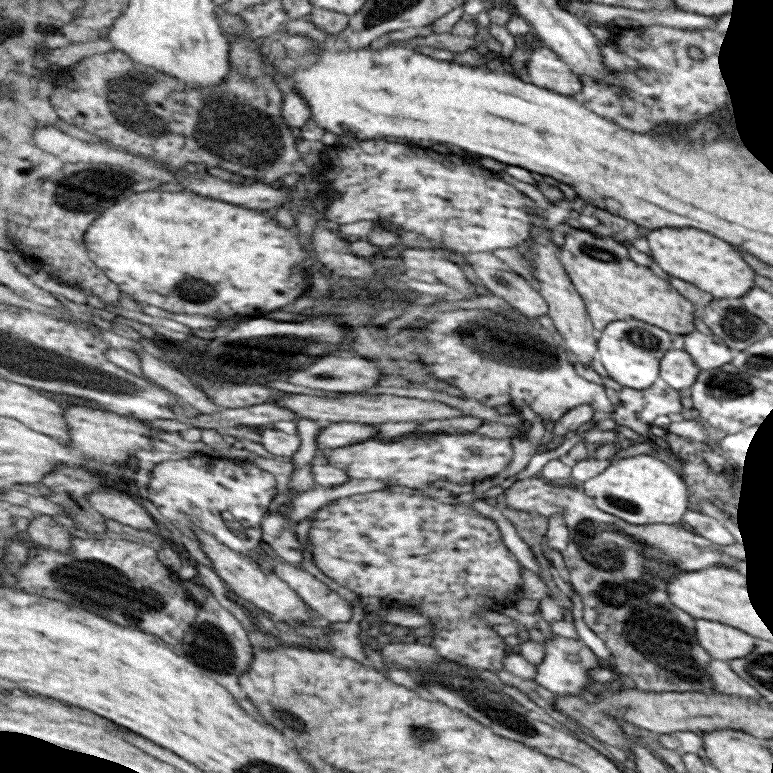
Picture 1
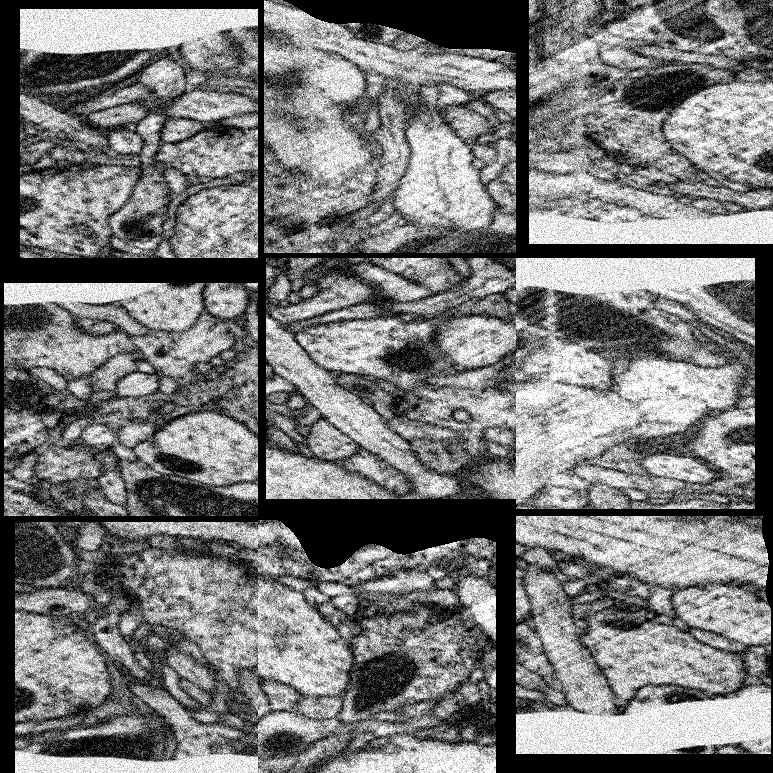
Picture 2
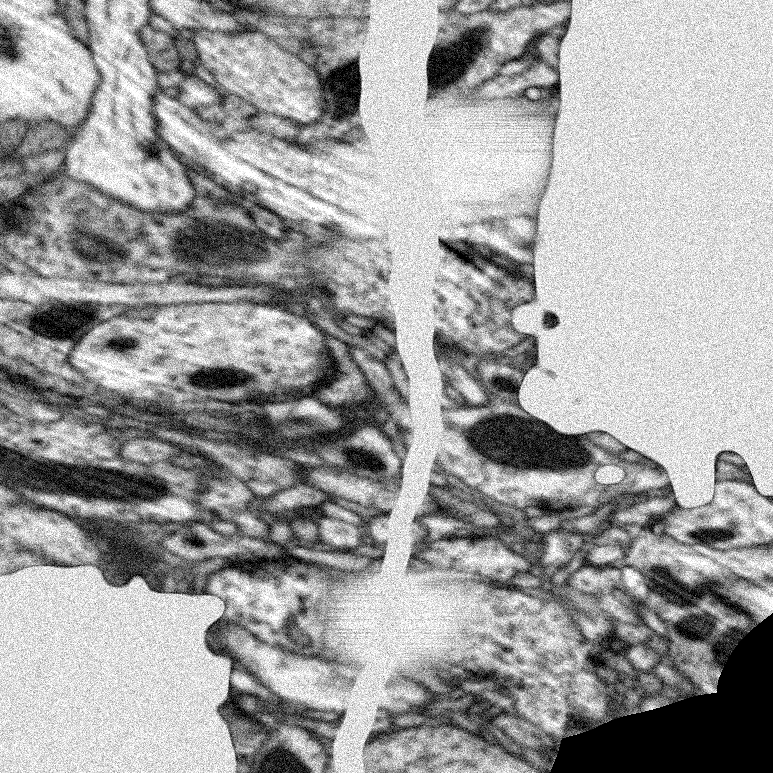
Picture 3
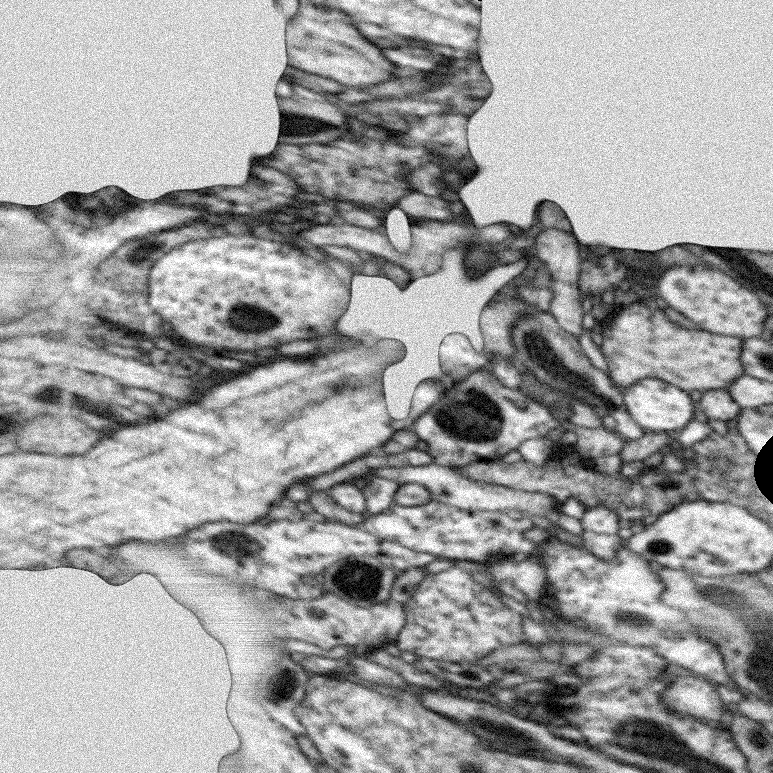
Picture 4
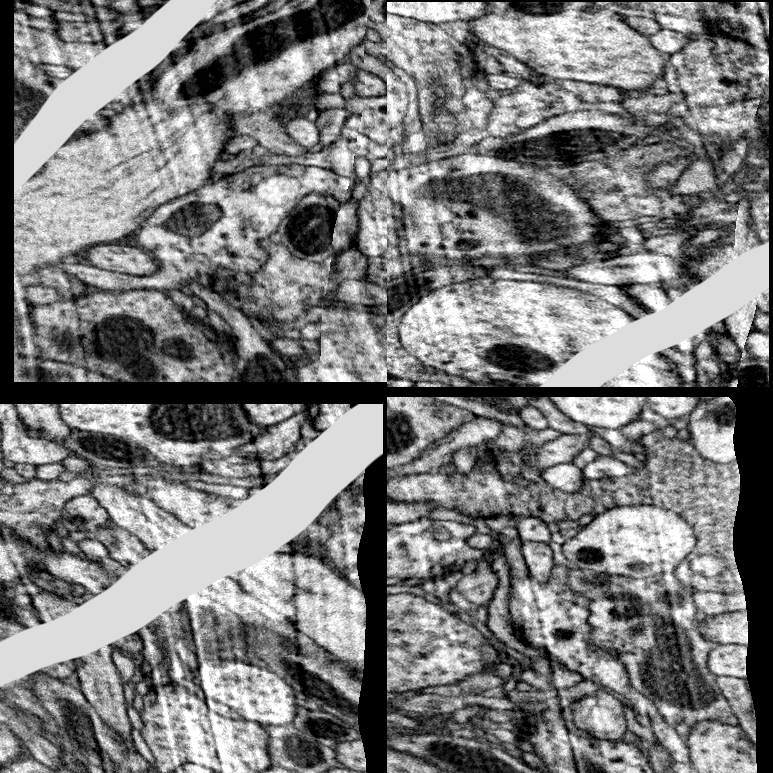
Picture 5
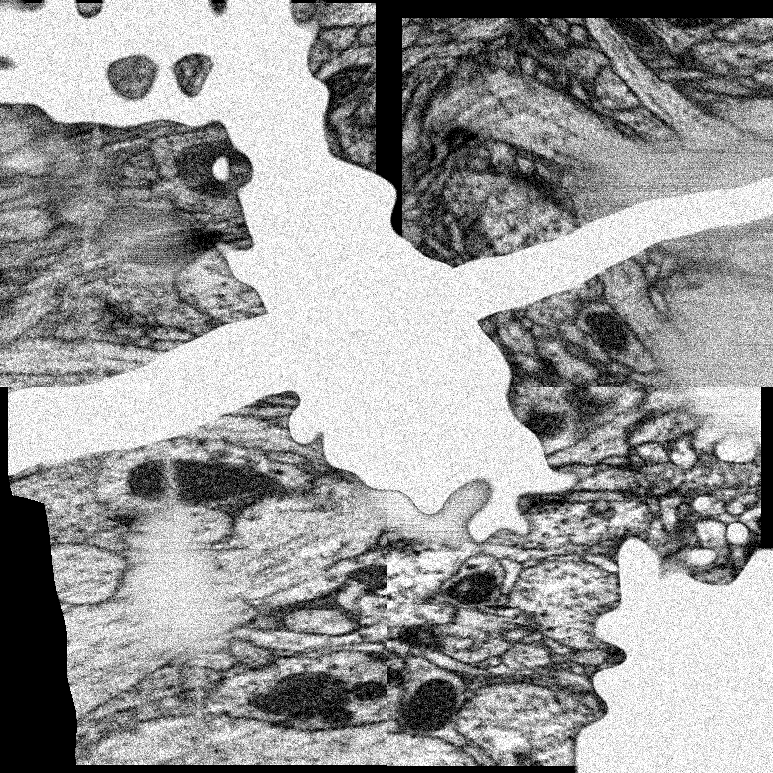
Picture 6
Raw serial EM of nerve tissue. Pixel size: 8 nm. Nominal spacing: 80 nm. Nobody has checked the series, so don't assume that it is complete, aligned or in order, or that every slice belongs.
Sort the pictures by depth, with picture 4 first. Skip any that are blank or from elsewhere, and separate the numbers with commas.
4, 5, 6, 2, 1, 3

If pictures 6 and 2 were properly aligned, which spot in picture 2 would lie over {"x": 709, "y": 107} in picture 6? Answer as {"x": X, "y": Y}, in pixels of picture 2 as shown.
{"x": 434, "y": 457}

